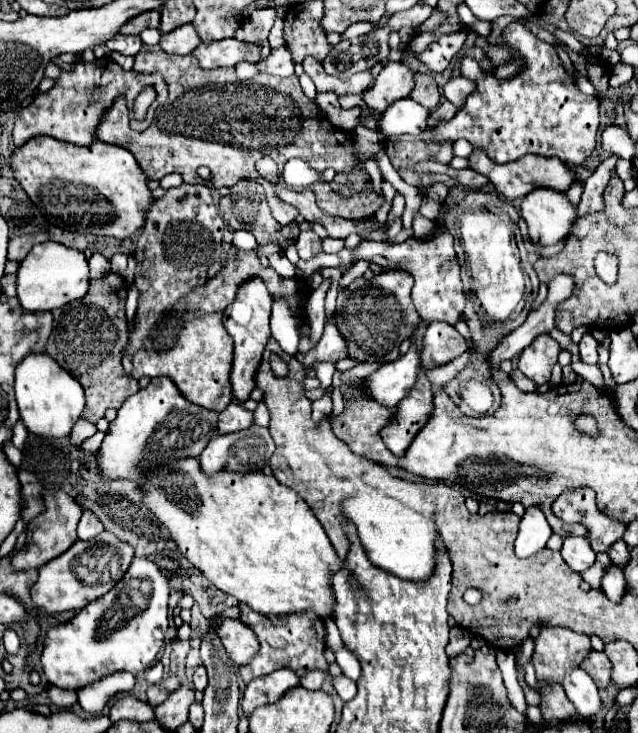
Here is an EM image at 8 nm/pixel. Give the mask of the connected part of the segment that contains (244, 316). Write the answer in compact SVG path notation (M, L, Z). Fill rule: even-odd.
M251 277L239 285L235 301L225 309L223 315L223 325L227 333L235 341L235 353L233 353L233 367L231 367L231 385L233 385L233 395L243 403L249 399L249 393L255 389L253 375L255 369L261 361L263 349L269 339L269 315L271 315L271 303L273 297L267 291L265 283L259 277Z

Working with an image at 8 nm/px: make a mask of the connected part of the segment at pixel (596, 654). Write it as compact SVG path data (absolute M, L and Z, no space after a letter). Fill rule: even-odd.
M591 651L589 657L581 663L581 669L585 673L591 675L591 679L595 681L595 685L599 689L605 689L611 683L611 661L607 659L607 655L603 651Z

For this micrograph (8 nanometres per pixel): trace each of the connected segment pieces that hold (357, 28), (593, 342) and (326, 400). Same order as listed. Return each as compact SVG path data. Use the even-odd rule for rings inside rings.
M361 21L357 23L353 23L345 33L343 33L343 37L345 39L351 39L351 37L359 37L359 35L366 35L369 31L373 31L375 29L375 23L370 23L367 21Z
M591 333L583 335L583 339L579 341L579 355L581 355L583 363L589 363L589 365L597 363L597 345L599 343Z
M325 395L319 401L315 401L313 403L313 421L323 421L331 413L331 407L333 407L331 395Z

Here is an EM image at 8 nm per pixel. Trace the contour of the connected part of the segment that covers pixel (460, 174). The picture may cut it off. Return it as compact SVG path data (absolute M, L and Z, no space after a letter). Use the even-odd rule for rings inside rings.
M461 169L461 171L453 171L451 173L451 177L457 181L457 183L461 183L461 185L465 185L467 189L473 189L473 191L479 191L481 187L485 187L489 181L487 181L487 177L483 177L483 175L479 175L479 173L475 173L475 171L471 171L471 169Z

